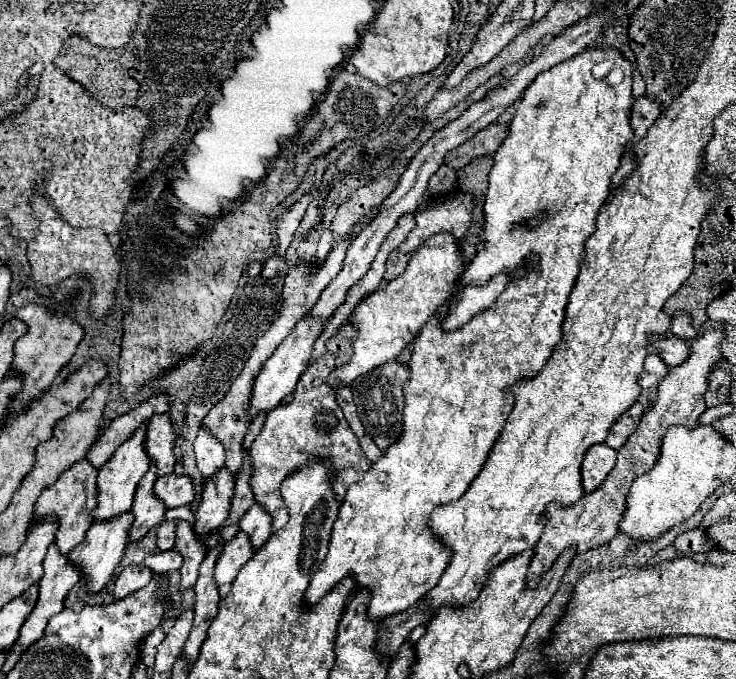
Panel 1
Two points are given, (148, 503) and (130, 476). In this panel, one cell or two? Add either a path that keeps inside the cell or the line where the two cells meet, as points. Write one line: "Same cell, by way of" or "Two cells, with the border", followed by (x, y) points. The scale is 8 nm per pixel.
Two cells, with the border (131, 511), (133, 504), (133, 495), (136, 493), (137, 485), (140, 483), (142, 476), (144, 476), (144, 474), (149, 470), (150, 464), (152, 462)

